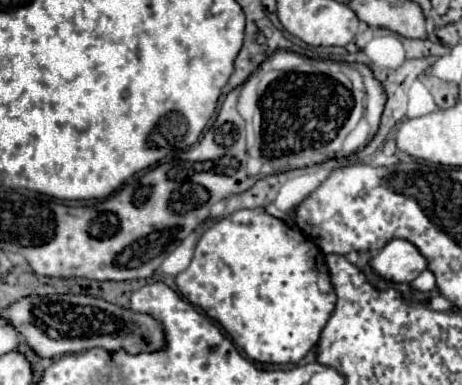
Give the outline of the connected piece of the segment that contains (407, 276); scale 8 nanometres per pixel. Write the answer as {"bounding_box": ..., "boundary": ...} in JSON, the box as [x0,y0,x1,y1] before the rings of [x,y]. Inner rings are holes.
{"bounding_box":[369,239,427,283],"boundary":[[[393,239],[371,257],[369,267],[383,281],[409,283],[423,269],[427,269],[427,261],[421,257],[421,253],[409,241]]]}

